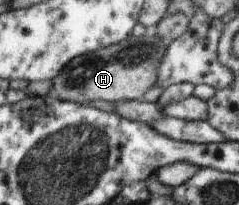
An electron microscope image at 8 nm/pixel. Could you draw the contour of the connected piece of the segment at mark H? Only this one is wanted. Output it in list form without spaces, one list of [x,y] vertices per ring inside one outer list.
[[[129,35],[125,40],[78,56],[53,79],[50,96],[74,103],[103,100],[103,102],[136,101],[158,81],[158,70],[166,53],[166,44],[159,35]]]

